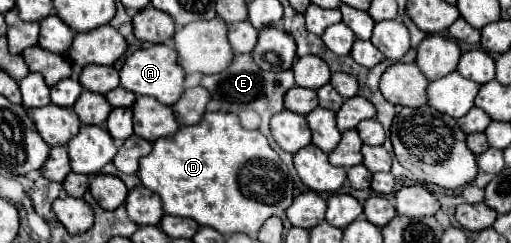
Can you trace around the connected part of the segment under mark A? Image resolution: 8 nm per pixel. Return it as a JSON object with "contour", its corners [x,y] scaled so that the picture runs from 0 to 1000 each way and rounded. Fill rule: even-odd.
{"contour":[[[297,181],[290,198],[266,206],[254,239],[247,239],[247,255],[235,288],[235,346],[262,387],[297,395],[309,420],[337,436],[341,412],[348,412],[348,395],[356,395],[356,379],[360,379],[360,313],[364,305],[352,272],[344,206],[329,181]]]}

